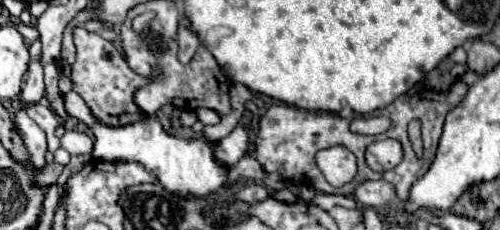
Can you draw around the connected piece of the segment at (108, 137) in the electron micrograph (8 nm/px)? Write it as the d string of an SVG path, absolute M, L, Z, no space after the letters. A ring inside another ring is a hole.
M68 92L64 96L64 104L70 116L82 120L92 130L96 138L92 150L94 158L106 162L138 162L156 176L158 184L162 184L164 190L176 194L178 198L208 198L210 194L218 192L228 180L228 168L214 156L214 142L206 138L186 140L172 136L164 130L156 114L144 114L142 120L126 126L106 126L92 114L92 110L88 110L86 102L76 92Z

